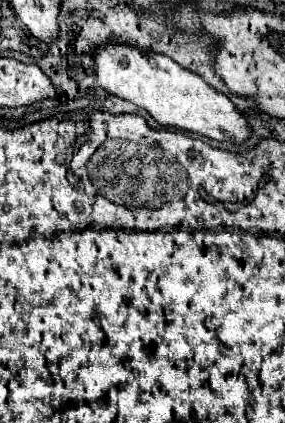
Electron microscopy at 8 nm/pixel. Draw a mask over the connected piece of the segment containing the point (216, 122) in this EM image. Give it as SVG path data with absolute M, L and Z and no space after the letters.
M110 40L94 46L92 60L94 76L102 90L148 110L148 114L162 126L190 130L224 142L242 142L250 134L248 122L224 94L210 88L198 74L182 68L168 56L154 52L144 54L132 44Z

